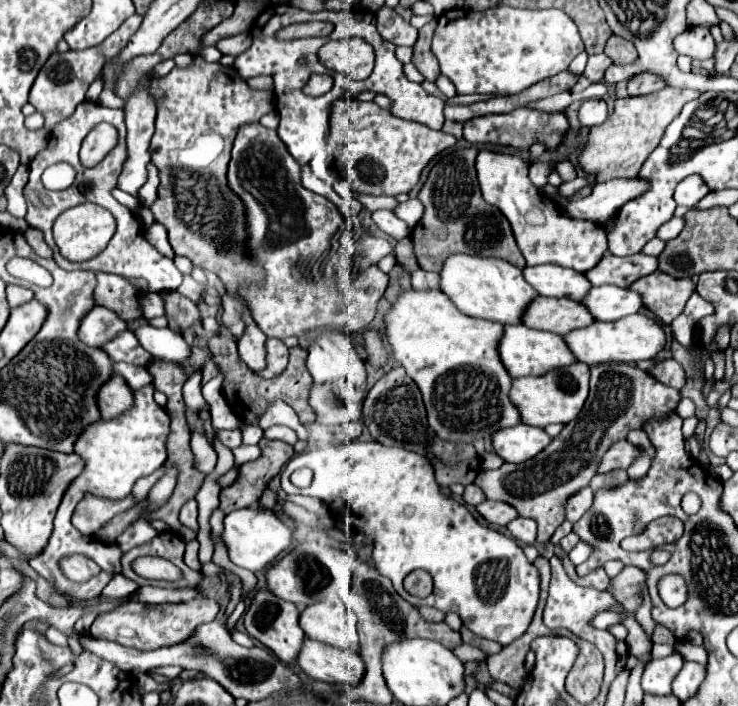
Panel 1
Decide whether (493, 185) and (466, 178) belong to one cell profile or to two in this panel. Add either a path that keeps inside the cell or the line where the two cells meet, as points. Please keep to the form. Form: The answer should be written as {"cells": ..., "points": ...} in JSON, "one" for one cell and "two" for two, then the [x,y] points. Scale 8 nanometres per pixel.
{"cells":"two","points":[[480,147],[475,160],[475,168],[482,195],[490,205],[498,207],[506,216],[506,219],[508,219],[512,226],[516,243],[525,259]]}

